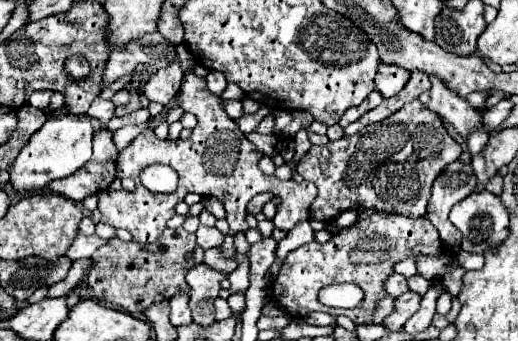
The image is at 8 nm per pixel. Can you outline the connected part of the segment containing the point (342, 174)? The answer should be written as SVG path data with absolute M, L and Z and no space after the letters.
M413 100L393 116L365 126L353 136L343 136L325 146L311 146L297 172L317 186L317 198L311 204L315 220L327 222L339 212L359 206L419 218L425 216L433 180L459 154L461 146L449 136L443 120L425 104Z

